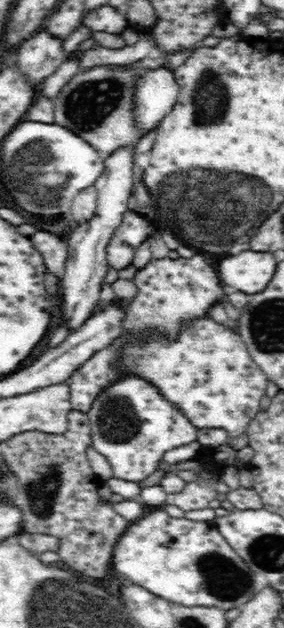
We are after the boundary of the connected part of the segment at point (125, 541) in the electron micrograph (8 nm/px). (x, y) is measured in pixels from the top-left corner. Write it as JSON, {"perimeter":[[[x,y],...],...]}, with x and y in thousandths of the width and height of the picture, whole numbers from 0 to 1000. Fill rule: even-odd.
{"perimeter":[[[570,807],[472,828],[398,876],[394,908],[648,965],[754,965],[789,973],[845,968],[898,947],[884,904],[782,854],[754,831],[606,825]]]}

